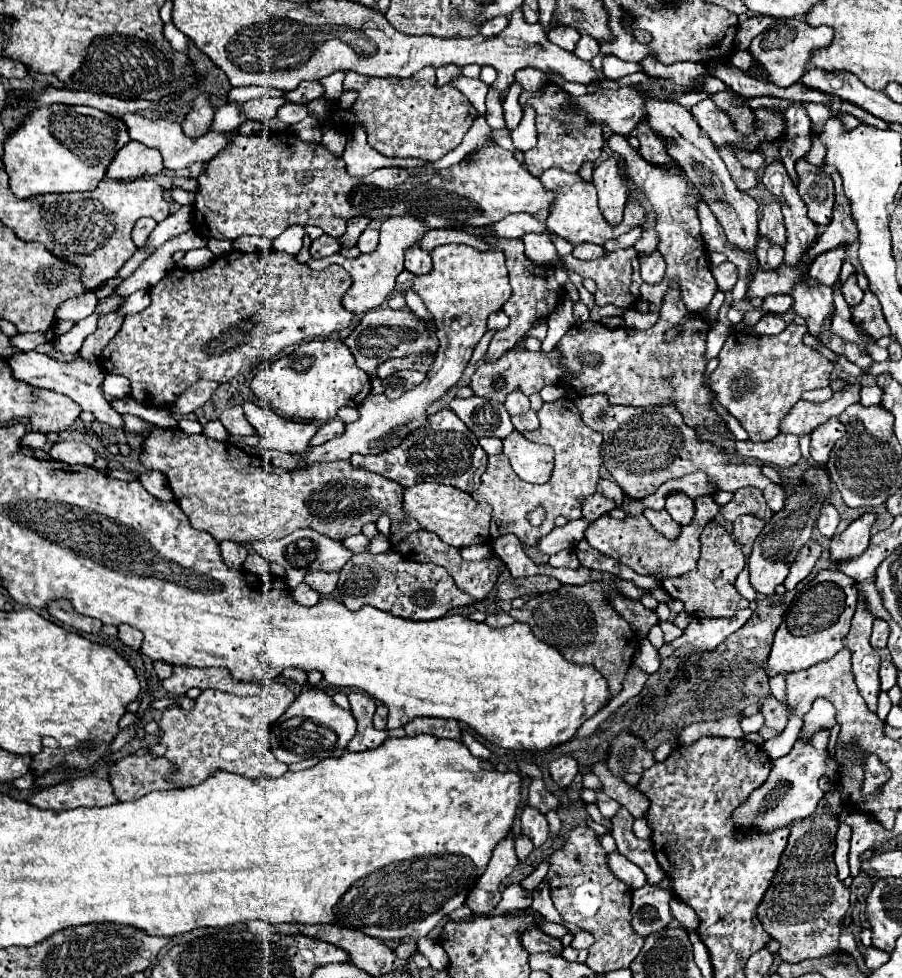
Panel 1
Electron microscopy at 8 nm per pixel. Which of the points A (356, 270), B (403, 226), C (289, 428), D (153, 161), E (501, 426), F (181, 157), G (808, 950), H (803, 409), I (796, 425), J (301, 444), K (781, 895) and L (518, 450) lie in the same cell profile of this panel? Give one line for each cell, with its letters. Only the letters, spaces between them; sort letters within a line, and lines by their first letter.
A B
C J
D
E
F
G K
H I
L

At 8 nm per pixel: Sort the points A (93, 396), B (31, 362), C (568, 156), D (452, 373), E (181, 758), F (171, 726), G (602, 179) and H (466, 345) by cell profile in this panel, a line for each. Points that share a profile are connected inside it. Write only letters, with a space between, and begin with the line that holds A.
A B
C
D H
E F
G

